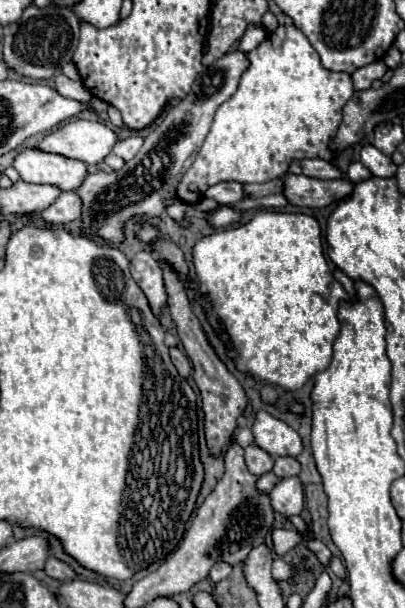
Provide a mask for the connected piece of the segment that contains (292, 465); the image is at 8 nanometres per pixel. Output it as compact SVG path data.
M285 456L285 458L275 458L275 466L273 466L273 472L279 476L279 478L285 478L285 476L297 476L301 470L299 462L291 456Z

